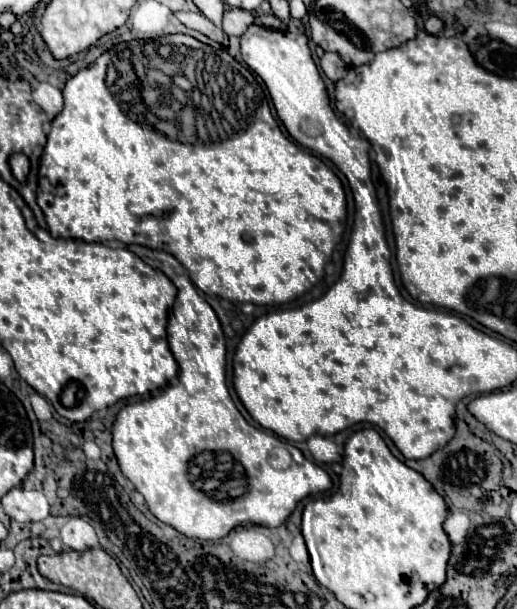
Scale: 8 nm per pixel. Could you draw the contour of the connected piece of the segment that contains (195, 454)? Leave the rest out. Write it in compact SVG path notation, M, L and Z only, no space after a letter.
M132 245L130 249L144 263L160 269L178 287L178 297L168 319L168 341L180 365L180 375L178 384L165 387L158 397L126 405L116 415L112 446L122 473L144 495L146 505L156 519L192 539L218 541L234 527L248 523L264 527L282 525L304 497L330 490L330 475L308 461L292 443L252 427L236 409L226 387L226 345L220 321L206 299L198 295L182 263L164 251L140 245Z

